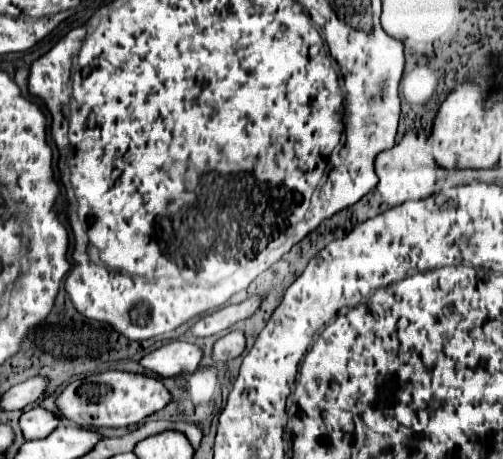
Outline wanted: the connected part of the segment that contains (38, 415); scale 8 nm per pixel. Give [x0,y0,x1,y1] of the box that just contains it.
[19,405,63,441]

